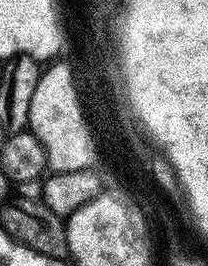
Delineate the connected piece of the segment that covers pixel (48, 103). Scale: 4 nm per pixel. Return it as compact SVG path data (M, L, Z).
M52 64L42 71L35 94L31 94L28 131L39 138L50 173L83 170L83 164L93 168L99 156L99 144L90 122L81 120L83 107L74 69L72 72L65 64Z

